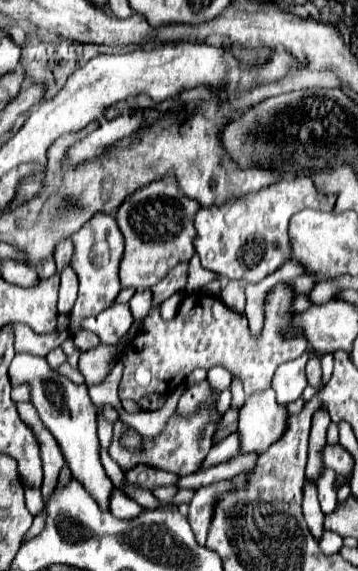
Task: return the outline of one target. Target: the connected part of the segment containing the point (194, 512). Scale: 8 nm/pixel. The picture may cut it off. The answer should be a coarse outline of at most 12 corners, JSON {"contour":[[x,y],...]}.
{"contour":[[243,473],[195,491],[187,519],[201,545],[215,501],[243,481]]}

